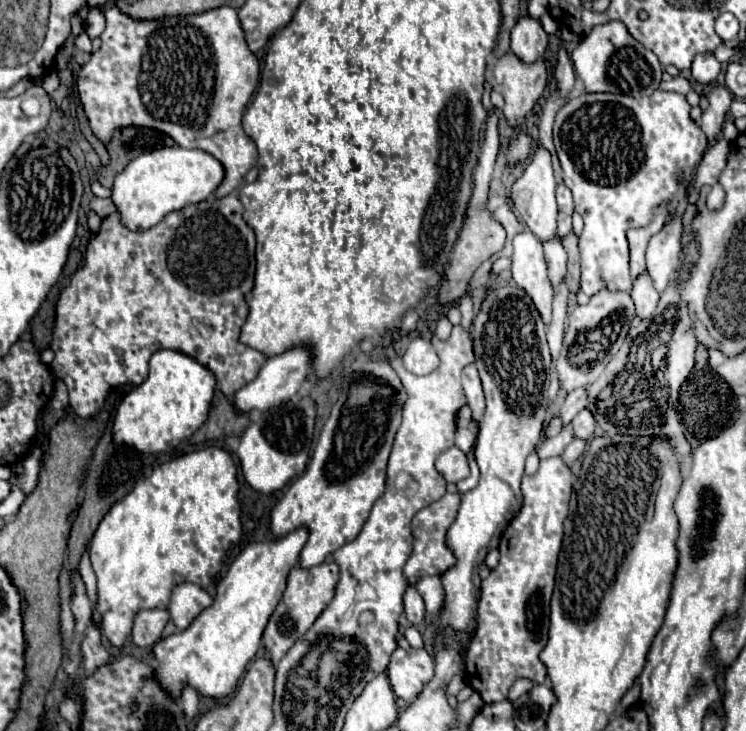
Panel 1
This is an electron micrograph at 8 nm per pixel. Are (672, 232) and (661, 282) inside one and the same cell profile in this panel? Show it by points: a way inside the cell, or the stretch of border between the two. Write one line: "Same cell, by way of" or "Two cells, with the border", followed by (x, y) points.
Same cell, by way of (665, 257)

